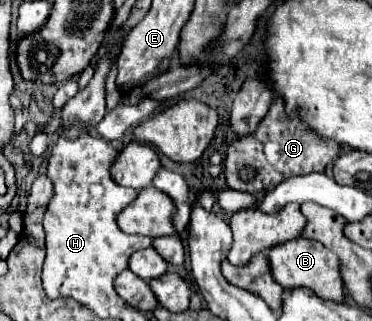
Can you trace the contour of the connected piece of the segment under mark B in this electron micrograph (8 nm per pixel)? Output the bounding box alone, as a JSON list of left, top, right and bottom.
[268,237,344,303]

